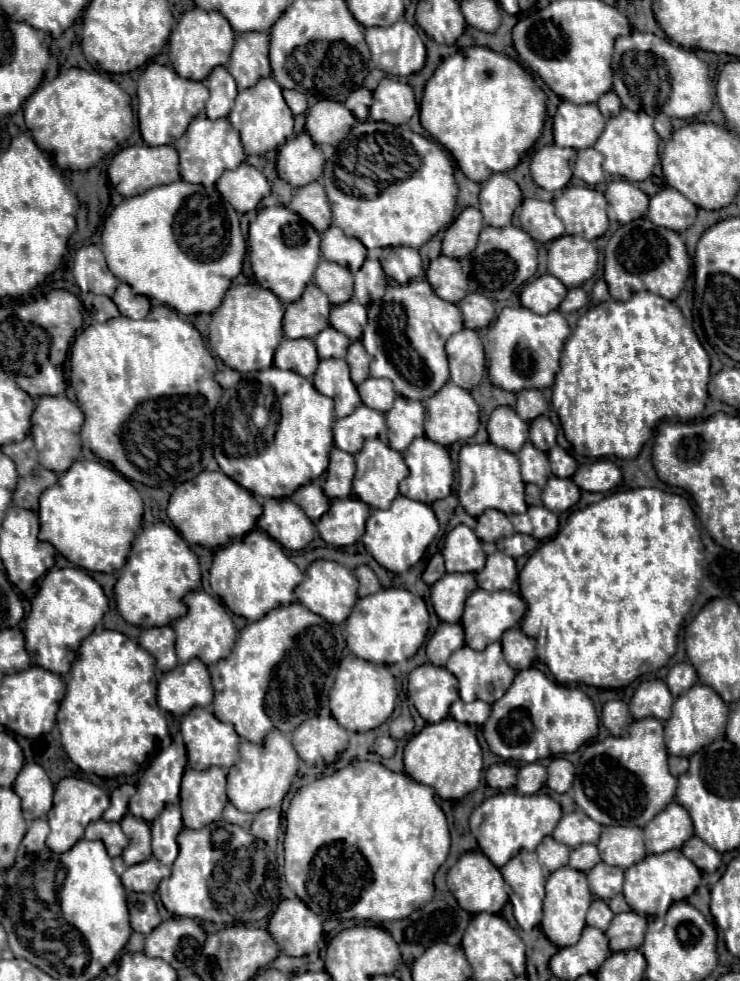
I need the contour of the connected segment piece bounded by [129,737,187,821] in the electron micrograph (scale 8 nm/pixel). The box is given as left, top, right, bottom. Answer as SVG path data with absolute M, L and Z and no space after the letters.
M175 737L173 743L167 749L163 749L149 763L145 773L139 777L137 793L129 799L129 813L133 813L135 817L139 817L143 821L153 821L167 803L179 803L179 785L181 785L181 777L183 777L185 767L187 767L185 745L183 745L181 737Z

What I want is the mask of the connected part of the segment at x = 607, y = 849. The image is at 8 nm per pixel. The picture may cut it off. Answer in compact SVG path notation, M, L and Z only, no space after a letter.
M621 825L605 827L597 843L597 849L601 853L601 859L607 865L627 869L645 857L643 829L641 827L621 827Z

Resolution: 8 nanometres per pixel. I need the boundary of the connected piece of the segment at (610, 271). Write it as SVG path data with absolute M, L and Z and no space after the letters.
M641 217L627 225L621 225L607 243L605 249L605 281L613 299L627 301L631 293L651 291L673 301L685 287L689 277L689 255L679 233L653 225Z

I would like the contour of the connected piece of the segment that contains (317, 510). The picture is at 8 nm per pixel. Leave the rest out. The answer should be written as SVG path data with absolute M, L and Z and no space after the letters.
M315 483L299 487L291 495L291 501L295 501L307 513L307 517L311 517L311 521L317 521L329 509L329 497Z

